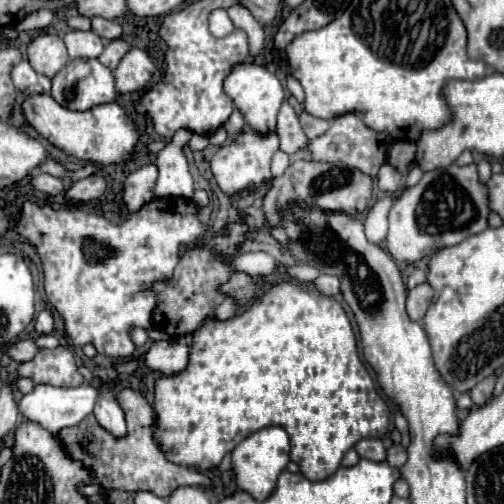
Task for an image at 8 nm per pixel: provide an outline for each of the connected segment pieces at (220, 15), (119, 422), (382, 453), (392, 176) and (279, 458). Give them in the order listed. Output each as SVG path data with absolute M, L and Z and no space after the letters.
M214 10L208 18L208 24L210 24L210 32L216 36L216 38L224 38L228 34L232 34L236 30L236 26L232 24L232 20L228 18L226 10Z
M106 390L106 392L100 396L100 400L98 400L96 408L94 408L94 416L96 416L98 424L100 424L106 432L110 432L114 438L124 438L124 436L126 436L124 412L122 412L122 408L118 406L118 402L116 402L116 398L112 396L110 390Z
M366 438L366 440L360 440L354 448L360 454L360 458L368 458L368 460L374 460L374 462L386 460L386 448L384 448L382 440Z
M388 162L382 164L378 172L378 188L382 192L400 192L402 190L402 174Z
M282 426L262 428L244 438L232 450L232 468L236 484L240 490L250 492L250 496L254 496L256 500L266 500L266 496L274 492L274 484L288 462L290 462L290 438Z

